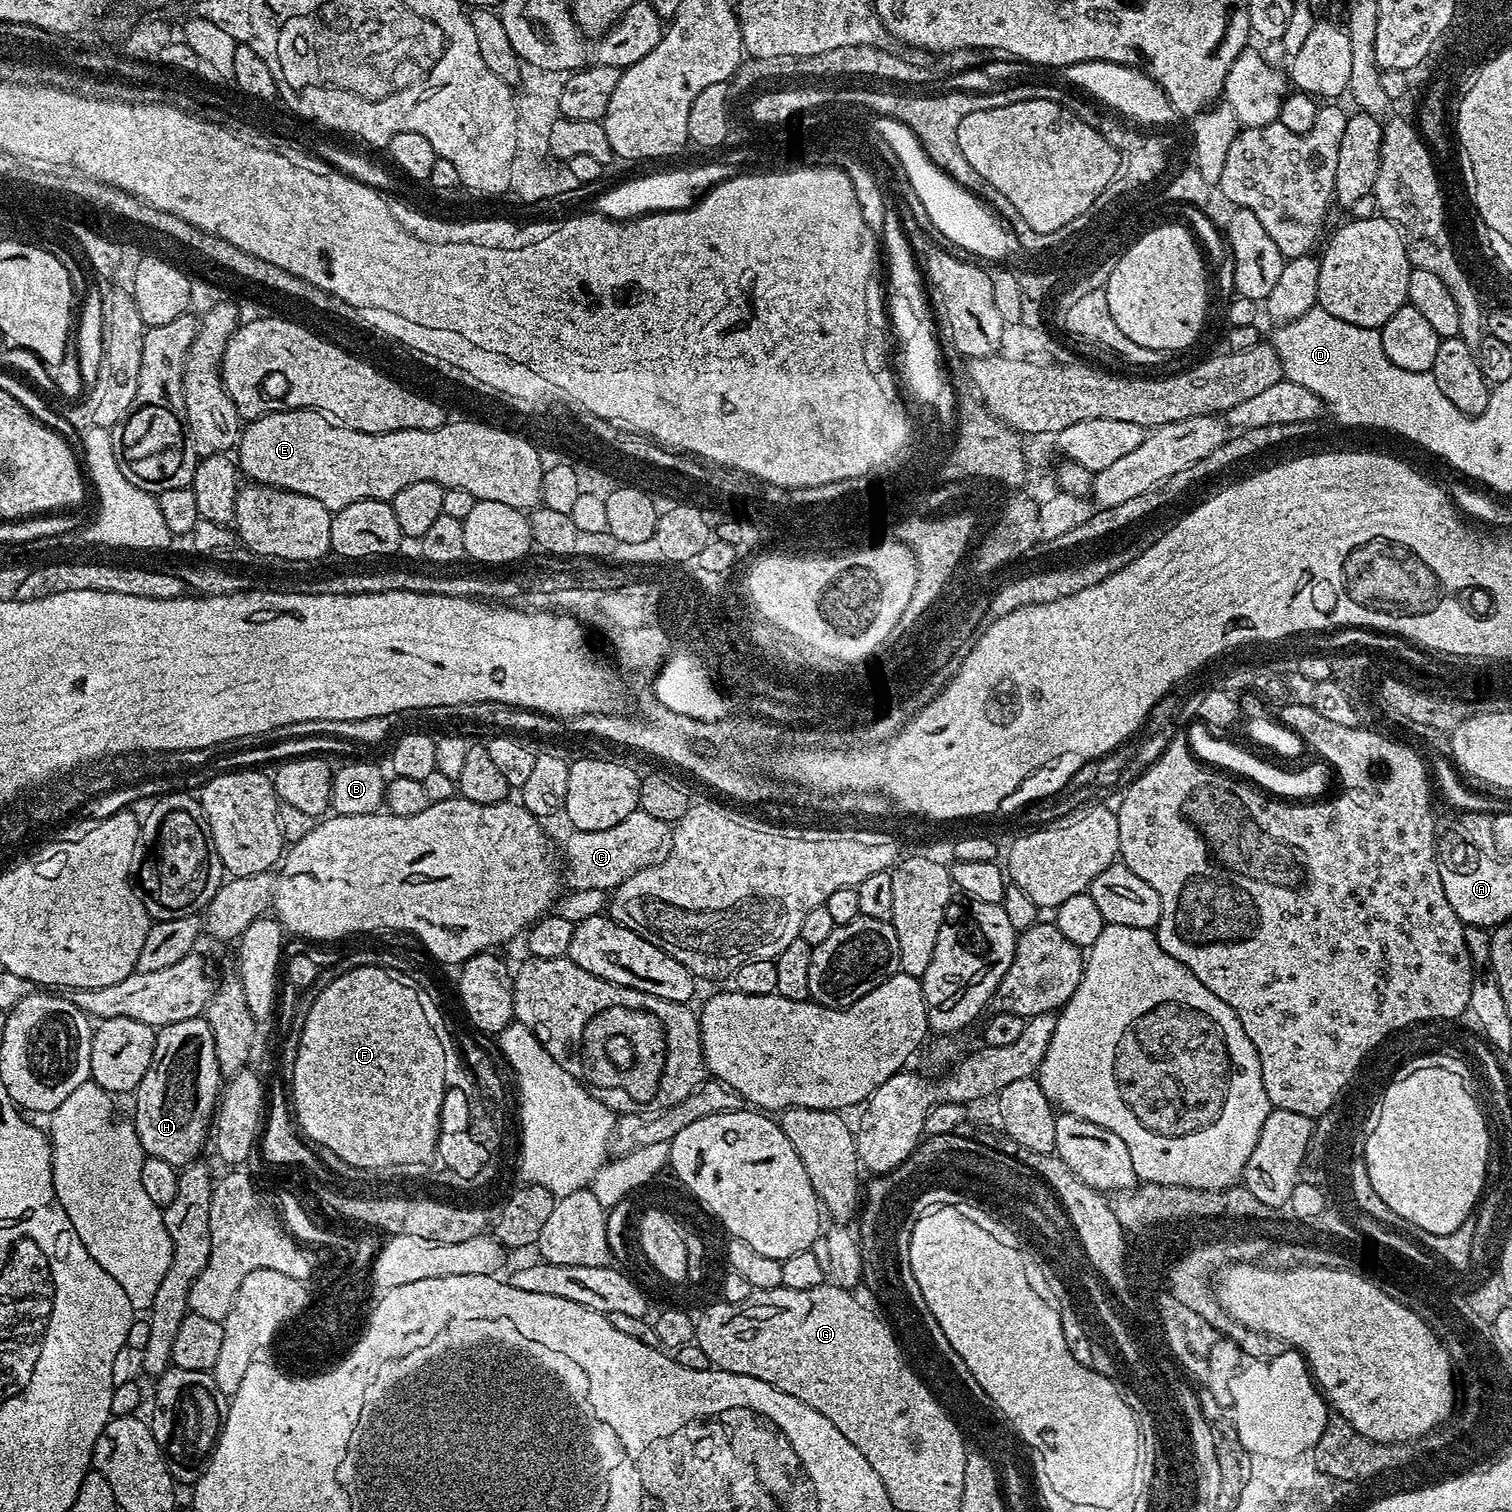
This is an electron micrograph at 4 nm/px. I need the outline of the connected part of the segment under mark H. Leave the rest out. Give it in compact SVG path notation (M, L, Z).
M195 1016L189 1020L182 1022L174 1022L173 1024L165 1024L156 1034L156 1045L154 1046L154 1054L150 1066L146 1070L146 1074L142 1078L142 1082L136 1088L134 1099L136 1099L136 1116L134 1115L134 1123L136 1133L140 1139L140 1144L144 1147L145 1153L154 1158L162 1158L166 1162L170 1162L173 1166L187 1166L197 1159L196 1156L204 1148L204 1143L209 1143L210 1129L214 1124L214 1117L218 1107L218 1101L222 1095L222 1077L220 1067L218 1066L218 1054L216 1053L216 1043L214 1042L214 1034L210 1030L207 1019Z

